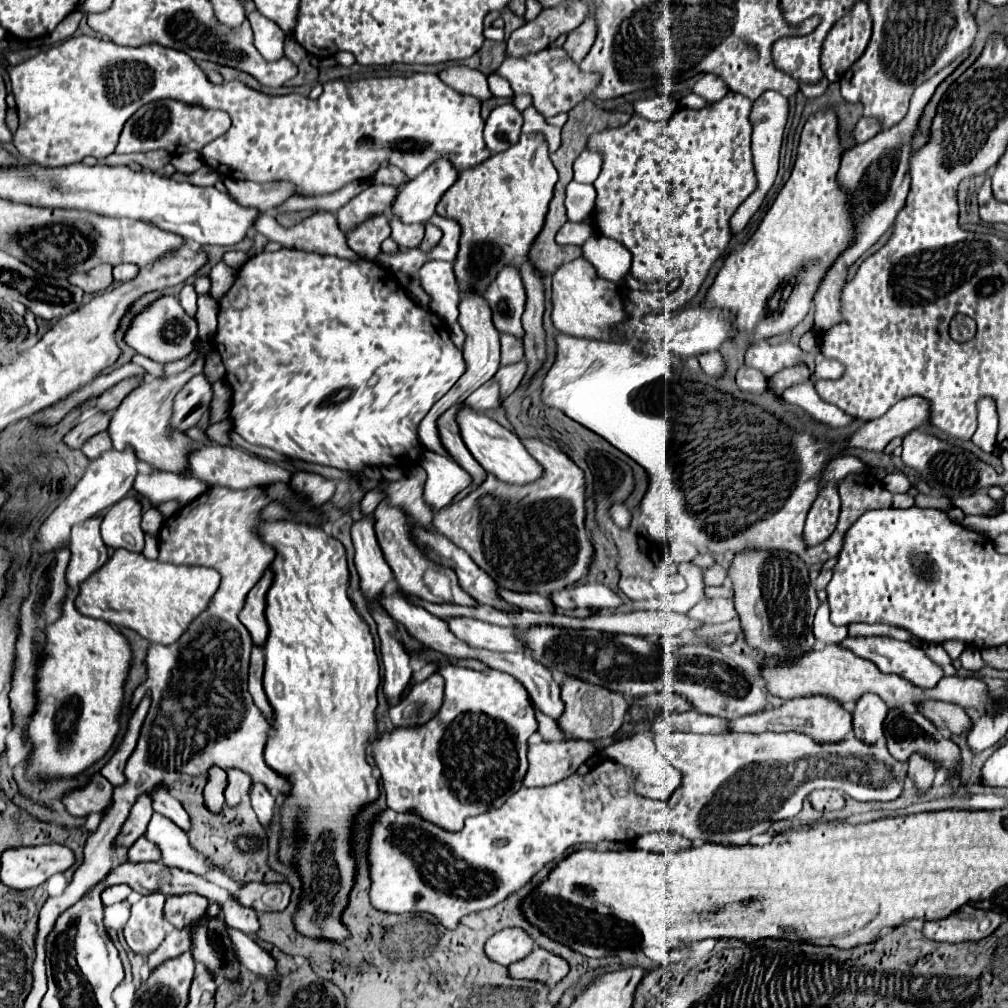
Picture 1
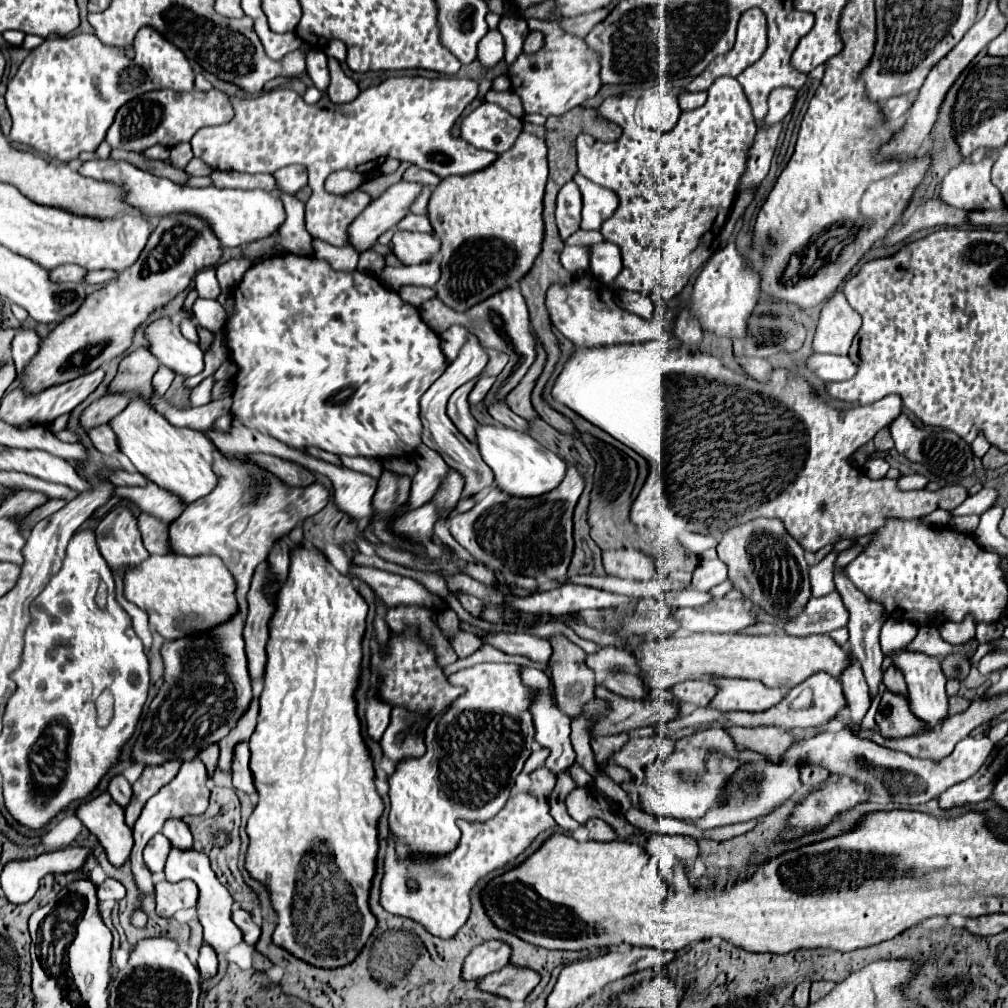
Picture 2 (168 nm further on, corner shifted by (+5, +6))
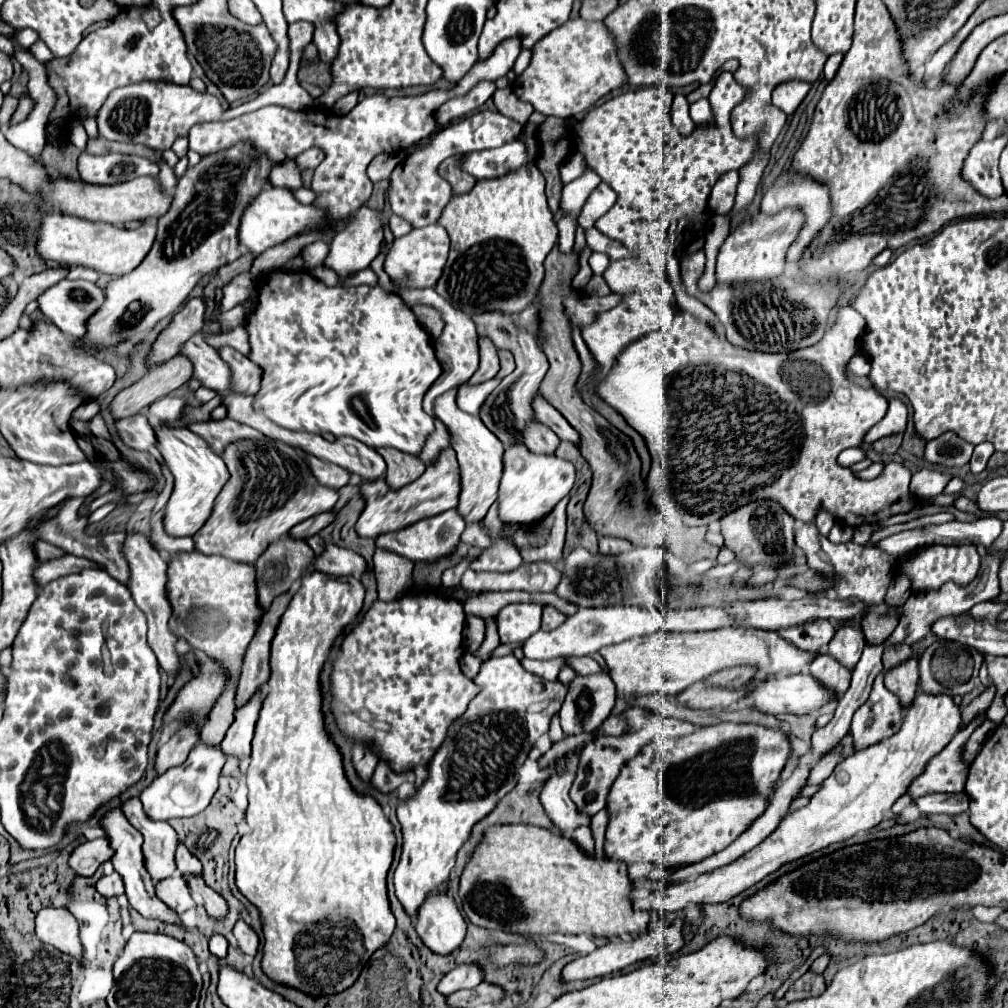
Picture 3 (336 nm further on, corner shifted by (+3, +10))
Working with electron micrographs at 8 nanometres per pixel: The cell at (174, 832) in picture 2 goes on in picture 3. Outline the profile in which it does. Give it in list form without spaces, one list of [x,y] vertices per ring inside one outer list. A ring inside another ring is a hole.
[[[178,842],[178,848],[176,848],[176,866],[178,866],[178,870],[184,876],[188,876],[188,874],[200,874],[202,872],[200,860],[184,846],[184,842]]]

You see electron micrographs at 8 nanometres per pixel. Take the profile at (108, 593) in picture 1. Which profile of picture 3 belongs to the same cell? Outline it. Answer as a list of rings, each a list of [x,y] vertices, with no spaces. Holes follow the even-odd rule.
[[[180,552],[168,562],[168,602],[172,606],[170,628],[198,652],[216,658],[230,674],[230,686],[214,706],[208,722],[200,730],[200,742],[220,746],[234,718],[234,694],[240,676],[242,656],[250,644],[258,620],[264,614],[256,598],[254,566],[228,560],[224,556],[206,556],[202,552]]]

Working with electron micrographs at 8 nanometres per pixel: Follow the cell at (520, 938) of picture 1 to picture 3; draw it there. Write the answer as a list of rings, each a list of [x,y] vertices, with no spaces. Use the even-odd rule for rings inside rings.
[[[464,964],[464,966],[456,966],[454,970],[450,970],[438,984],[438,990],[444,996],[450,996],[456,990],[462,988],[474,988],[484,980],[484,970],[480,964]]]

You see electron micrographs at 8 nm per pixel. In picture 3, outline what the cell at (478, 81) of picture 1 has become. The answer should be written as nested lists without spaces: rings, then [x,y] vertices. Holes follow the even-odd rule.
[[[506,88],[506,90],[496,90],[492,98],[494,98],[494,106],[496,106],[498,112],[506,114],[508,118],[514,118],[514,120],[520,122],[520,124],[526,124],[526,122],[528,122],[528,116],[530,116],[532,110],[534,110],[534,108],[530,106],[530,103],[520,102],[510,88]]]

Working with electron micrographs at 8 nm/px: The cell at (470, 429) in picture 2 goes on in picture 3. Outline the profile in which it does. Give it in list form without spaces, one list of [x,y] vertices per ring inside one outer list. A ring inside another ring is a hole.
[[[480,338],[480,366],[474,372],[474,376],[468,380],[468,384],[480,384],[484,380],[490,380],[496,376],[498,372],[498,354],[496,348],[492,346],[492,342],[488,338]]]

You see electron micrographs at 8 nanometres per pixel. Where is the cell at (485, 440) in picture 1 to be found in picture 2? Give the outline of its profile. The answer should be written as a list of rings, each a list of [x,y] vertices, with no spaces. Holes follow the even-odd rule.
[[[478,426],[478,446],[482,458],[492,466],[496,484],[502,492],[514,498],[536,498],[552,492],[560,486],[566,476],[566,462],[538,444],[528,434],[518,434],[516,430],[504,426]]]

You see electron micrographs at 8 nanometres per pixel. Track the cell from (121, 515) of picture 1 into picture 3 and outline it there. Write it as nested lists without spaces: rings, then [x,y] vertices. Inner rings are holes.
[[[132,532],[126,534],[124,542],[122,542],[122,554],[128,562],[130,568],[130,578],[128,578],[128,590],[136,602],[136,606],[146,614],[148,618],[148,644],[154,650],[160,666],[170,672],[170,670],[180,670],[180,660],[178,660],[178,652],[174,648],[176,644],[176,636],[168,630],[168,618],[172,614],[170,604],[166,600],[166,562],[162,560],[162,556],[158,554],[158,550],[150,544],[150,540],[140,534],[140,532]]]

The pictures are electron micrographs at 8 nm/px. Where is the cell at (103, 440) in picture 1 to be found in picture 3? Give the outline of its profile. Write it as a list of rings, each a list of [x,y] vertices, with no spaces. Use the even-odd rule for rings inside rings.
[[[132,416],[132,418],[122,418],[122,420],[116,420],[116,432],[118,432],[118,438],[134,448],[134,450],[150,450],[154,452],[154,432],[146,420],[146,416]]]

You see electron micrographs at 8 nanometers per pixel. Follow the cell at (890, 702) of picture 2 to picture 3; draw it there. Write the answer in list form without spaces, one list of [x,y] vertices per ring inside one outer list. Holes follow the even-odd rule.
[[[910,658],[908,662],[886,672],[884,682],[886,682],[886,688],[898,696],[900,706],[908,708],[916,696],[916,690],[918,690],[918,664],[916,664],[916,660]]]

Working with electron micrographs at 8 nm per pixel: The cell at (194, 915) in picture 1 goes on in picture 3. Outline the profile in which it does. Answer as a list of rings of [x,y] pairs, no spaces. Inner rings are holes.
[[[174,874],[174,876],[166,878],[166,880],[160,880],[156,884],[156,894],[178,916],[196,906],[192,896],[190,896],[190,888],[184,882],[184,878],[180,878],[180,874]]]

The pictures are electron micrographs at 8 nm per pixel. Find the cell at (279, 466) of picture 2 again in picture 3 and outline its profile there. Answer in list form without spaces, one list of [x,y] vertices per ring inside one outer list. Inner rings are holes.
[[[306,456],[306,460],[310,462],[310,470],[312,470],[312,474],[316,476],[316,480],[320,484],[324,484],[328,488],[334,488],[334,490],[348,484],[348,480],[350,480],[348,470],[344,470],[344,468],[340,468],[336,464],[330,464],[326,460],[320,460],[316,456]]]

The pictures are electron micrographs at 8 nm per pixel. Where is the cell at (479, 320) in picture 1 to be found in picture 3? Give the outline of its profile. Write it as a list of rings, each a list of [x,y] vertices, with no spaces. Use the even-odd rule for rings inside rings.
[[[452,388],[444,394],[440,394],[440,398],[436,398],[434,416],[446,426],[446,430],[450,434],[450,446],[458,456],[460,474],[462,474],[462,492],[460,492],[458,512],[466,518],[466,522],[480,522],[486,516],[488,508],[498,498],[504,444],[480,422],[478,416],[458,410],[456,392],[458,392],[458,388]]]

